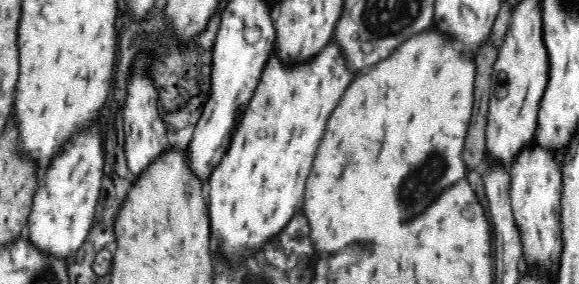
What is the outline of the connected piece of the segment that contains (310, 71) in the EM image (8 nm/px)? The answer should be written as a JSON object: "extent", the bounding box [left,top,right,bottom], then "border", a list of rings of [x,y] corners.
{"extent":[208,35,356,263],"border":[[[333,35],[323,48],[316,53],[316,57],[296,64],[285,63],[281,54],[273,51],[267,64],[264,64],[251,100],[236,121],[236,131],[231,135],[228,149],[209,175],[208,216],[212,247],[222,250],[231,263],[251,254],[276,235],[283,228],[282,225],[291,220],[294,209],[304,199],[304,185],[312,171],[312,161],[318,153],[320,141],[326,133],[328,117],[356,74],[348,65],[336,36]]]}

